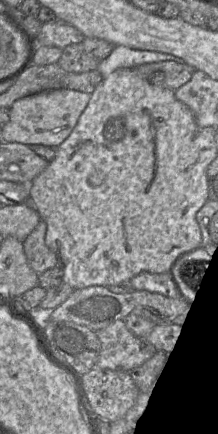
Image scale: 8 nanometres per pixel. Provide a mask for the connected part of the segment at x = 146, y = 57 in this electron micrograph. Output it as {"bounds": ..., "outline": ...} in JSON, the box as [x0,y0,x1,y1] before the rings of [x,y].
{"bounds":[97,46,182,78],"outline":[[[116,46],[110,55],[101,61],[97,67],[102,78],[122,68],[136,68],[147,63],[160,63],[163,61],[182,62],[181,59],[166,53],[132,49],[126,46]]]}

